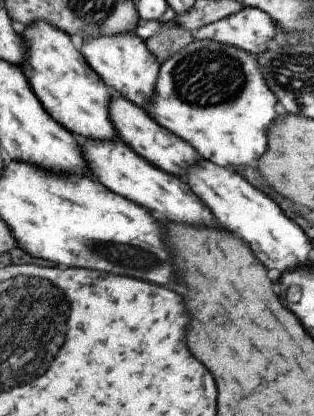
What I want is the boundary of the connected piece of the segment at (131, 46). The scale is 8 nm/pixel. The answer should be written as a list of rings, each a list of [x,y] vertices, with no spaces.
[[[132,33],[117,35],[102,35],[84,40],[80,52],[92,70],[102,79],[102,82],[113,92],[122,95],[130,102],[144,107],[149,107],[151,96],[156,92],[157,78],[160,63],[148,50],[146,41]]]

